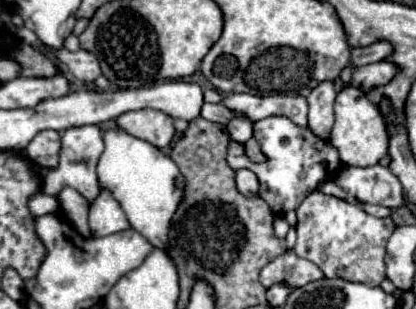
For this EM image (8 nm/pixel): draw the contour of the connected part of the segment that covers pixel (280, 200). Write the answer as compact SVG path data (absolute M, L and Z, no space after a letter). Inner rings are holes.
M267 117L267 119L257 121L253 137L259 143L267 143L267 149L265 149L267 163L251 163L245 155L243 145L239 145L235 141L229 143L227 163L233 171L249 169L257 175L257 179L261 183L259 197L267 201L267 205L273 209L275 215L285 215L287 211L297 209L301 205L301 201L317 189L317 185L321 181L333 179L333 175L341 167L337 151L327 141L313 135L313 131L309 127L293 125L287 117ZM309 143L319 143L319 151L317 151L317 147L313 147Z

